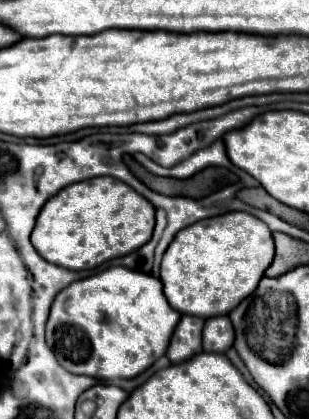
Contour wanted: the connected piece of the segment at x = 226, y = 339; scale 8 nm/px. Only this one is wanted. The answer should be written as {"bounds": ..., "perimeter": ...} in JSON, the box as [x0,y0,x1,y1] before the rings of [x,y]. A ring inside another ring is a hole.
{"bounds":[203,316,235,352],"perimeter":[[[215,316],[205,320],[203,328],[203,350],[205,352],[227,352],[233,346],[235,332],[229,316]]]}

